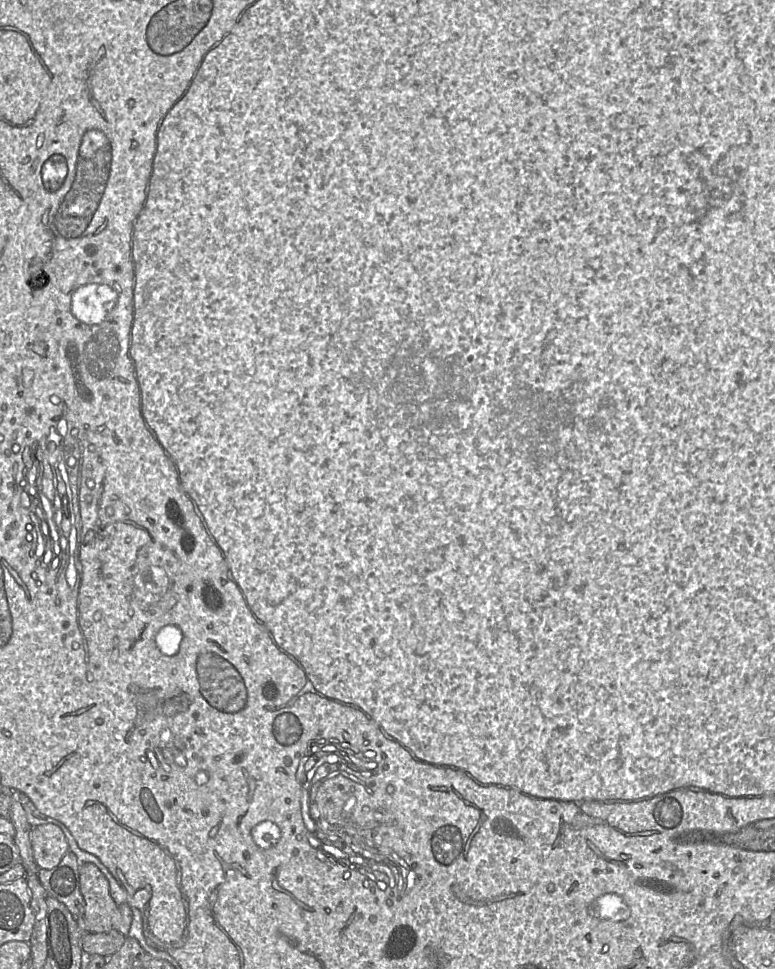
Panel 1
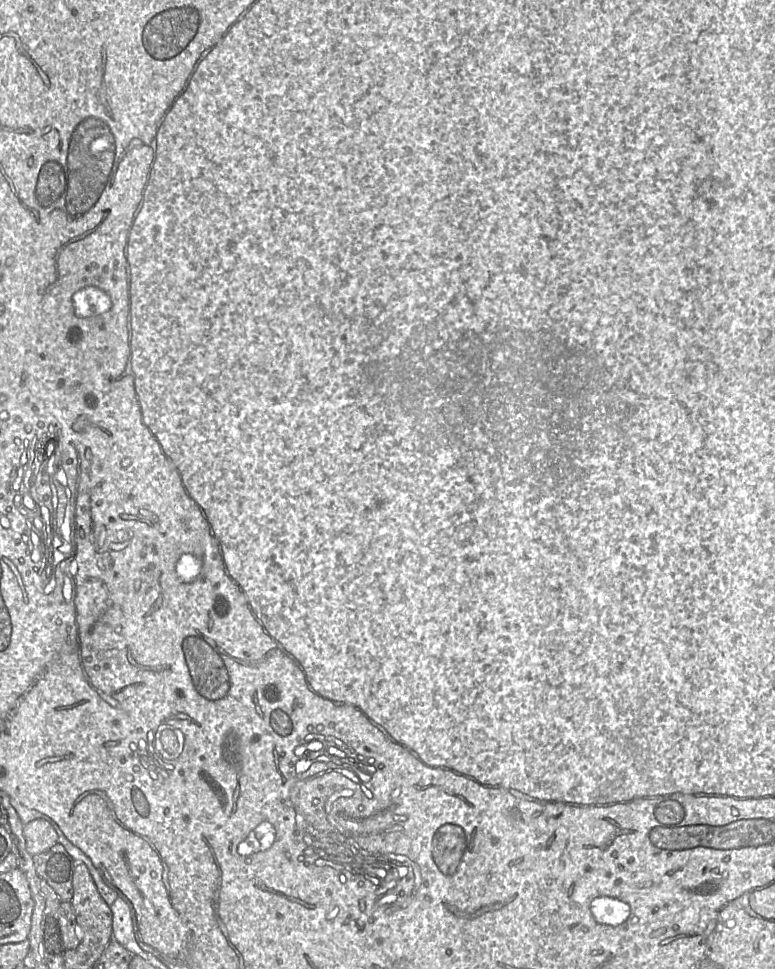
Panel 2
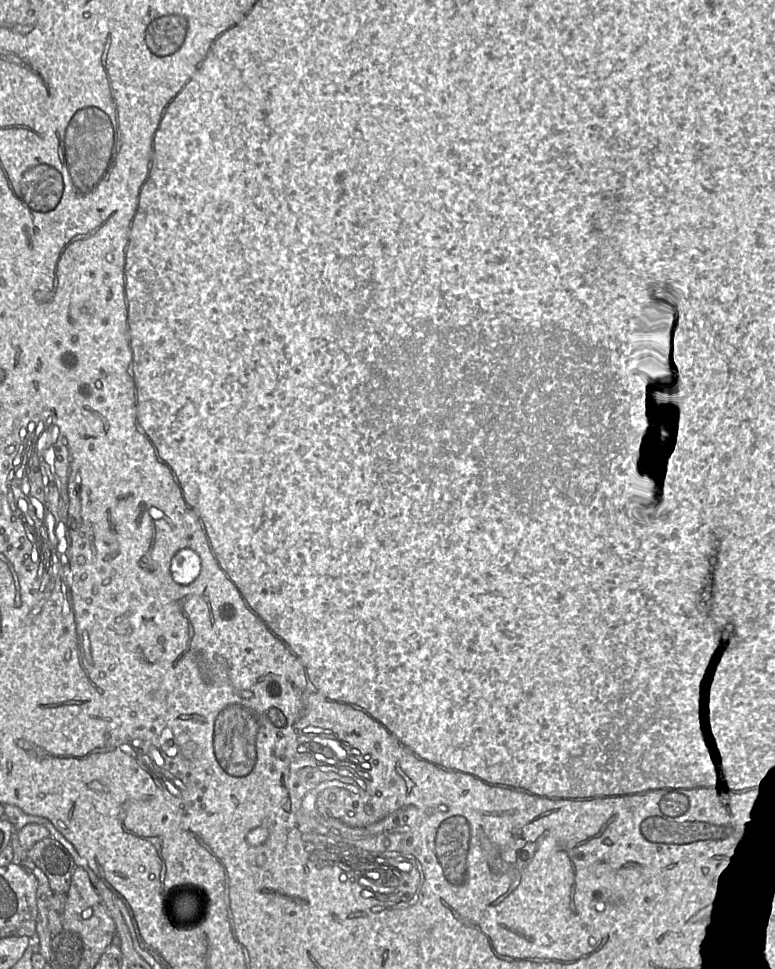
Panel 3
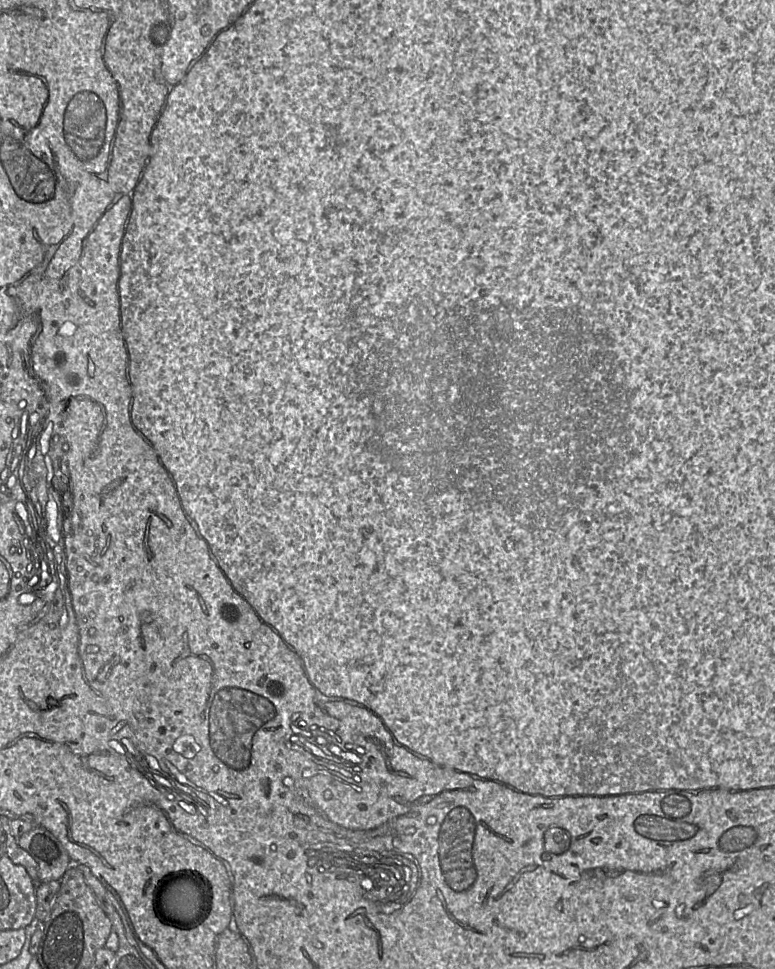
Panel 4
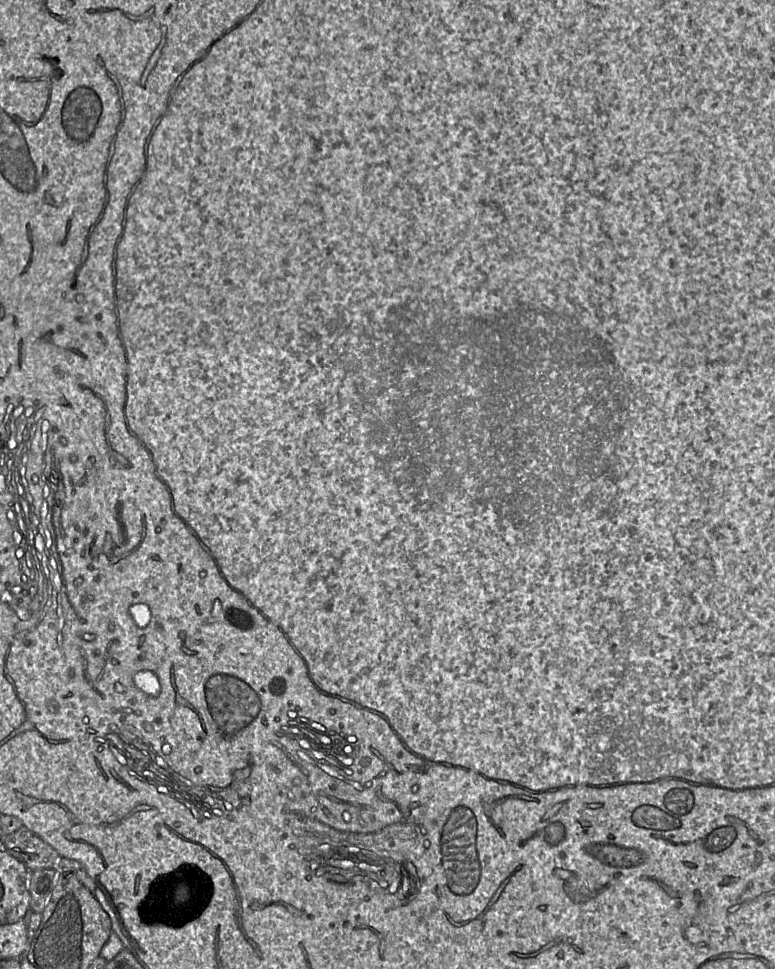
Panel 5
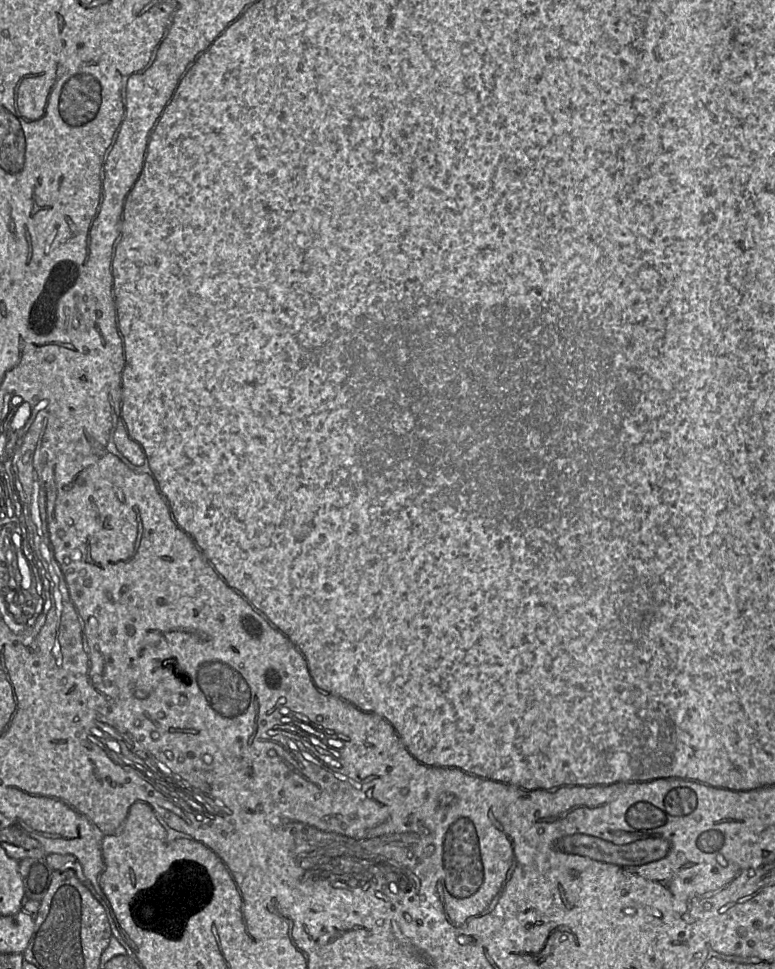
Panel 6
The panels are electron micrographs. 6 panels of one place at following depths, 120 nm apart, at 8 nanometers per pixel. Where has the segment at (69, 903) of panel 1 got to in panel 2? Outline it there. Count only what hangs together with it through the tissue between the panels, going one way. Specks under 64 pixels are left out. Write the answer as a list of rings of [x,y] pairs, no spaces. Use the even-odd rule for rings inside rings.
[[[57,843],[48,851],[32,856],[38,876],[56,892],[61,902],[71,902],[75,860]]]

